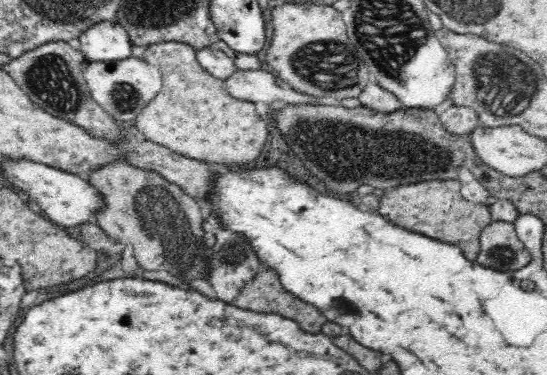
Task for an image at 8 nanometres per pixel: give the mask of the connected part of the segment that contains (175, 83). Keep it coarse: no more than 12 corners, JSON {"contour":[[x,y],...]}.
{"contour":[[178,41],[146,48],[162,92],[136,115],[150,142],[216,167],[268,136]]}

